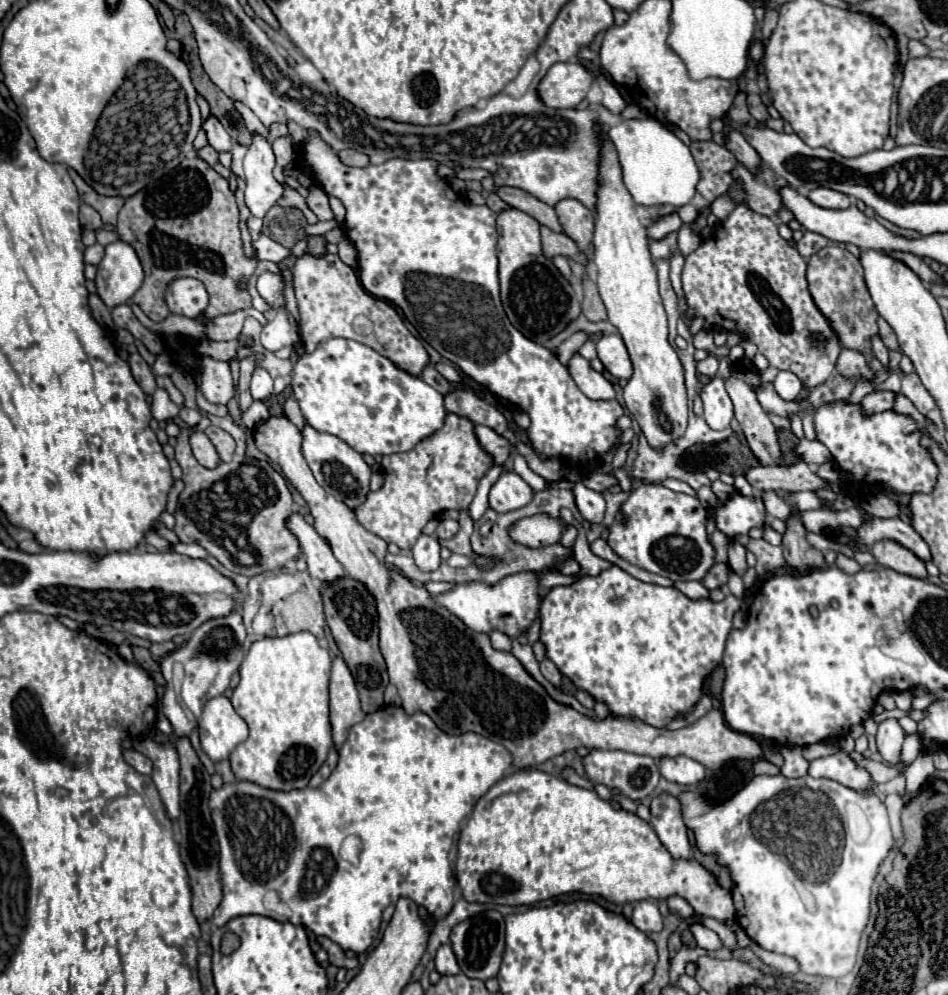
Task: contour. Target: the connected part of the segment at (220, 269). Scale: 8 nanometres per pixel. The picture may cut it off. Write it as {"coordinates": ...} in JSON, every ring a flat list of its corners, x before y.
{"coordinates":[[185,158,171,174,169,178,159,186,147,186,145,190,139,190,133,194,133,198,127,198,117,222,117,234,123,242,131,244,137,252,145,280,143,286,135,292,131,298,133,304,137,304,151,320,161,322,169,316,167,304,165,304,165,292,169,288,169,282,175,278,197,278,203,282,207,294,209,294,209,306,205,308,203,318,213,320,221,314,233,314,237,310,251,306,251,296,245,288,239,288,239,284,247,284,249,276,257,268,257,258,249,258,243,252,241,242,241,230,239,230,239,210,235,196,229,190,229,182,221,178,205,160,201,158]]}

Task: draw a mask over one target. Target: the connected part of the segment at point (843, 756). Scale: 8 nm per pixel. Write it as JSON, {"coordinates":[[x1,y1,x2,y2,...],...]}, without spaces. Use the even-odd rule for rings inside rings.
{"coordinates":[[851,736,841,738,841,746,843,746,843,750,839,754,811,760,807,774,813,778,829,778,829,780,835,780,835,782,851,788,851,790,871,794,873,792,873,780,871,780,869,772,865,768,857,766,847,754,855,746,853,738]]}

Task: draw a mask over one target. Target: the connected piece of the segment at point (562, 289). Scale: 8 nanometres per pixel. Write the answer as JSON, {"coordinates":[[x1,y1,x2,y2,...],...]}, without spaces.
{"coordinates":[[505,210,497,216,497,230,499,230,499,280,501,280,501,302,503,302,503,310,509,318,509,322,529,340,533,340,535,344,545,344,547,340,551,340,553,336,557,336,559,332,563,332,567,328,569,322,573,322,579,314,581,314,581,304,579,298,575,296,571,284,563,278,561,280,561,272,543,256,541,250,541,234,539,234,539,222,521,212,521,210]]}

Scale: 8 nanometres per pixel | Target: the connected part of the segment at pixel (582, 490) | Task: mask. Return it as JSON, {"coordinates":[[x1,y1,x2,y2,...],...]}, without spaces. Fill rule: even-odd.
{"coordinates":[[577,482,573,486,573,494,575,494,575,500,577,500,579,512,587,522,595,522,595,524,603,522,603,514,605,514,605,498,603,498,603,494,583,486,581,482]]}

